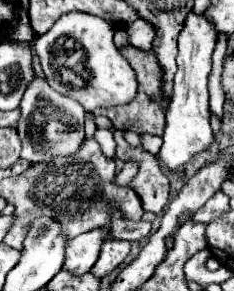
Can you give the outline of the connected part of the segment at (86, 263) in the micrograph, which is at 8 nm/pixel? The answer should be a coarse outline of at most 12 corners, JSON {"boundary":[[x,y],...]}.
{"boundary":[[106,231],[82,233],[66,245],[62,269],[88,273]]}

